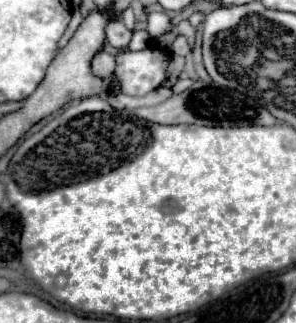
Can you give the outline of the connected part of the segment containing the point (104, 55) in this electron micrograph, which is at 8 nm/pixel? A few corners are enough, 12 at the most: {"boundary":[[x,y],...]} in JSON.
{"boundary":[[108,41],[91,62],[92,72],[103,79],[111,76],[111,53]]}

